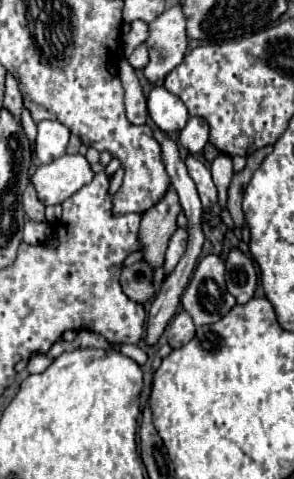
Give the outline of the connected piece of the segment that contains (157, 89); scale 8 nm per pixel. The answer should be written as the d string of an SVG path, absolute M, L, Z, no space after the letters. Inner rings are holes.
M156 83L148 95L148 113L156 127L166 133L180 131L188 121L188 109L184 101L170 93L162 83Z

